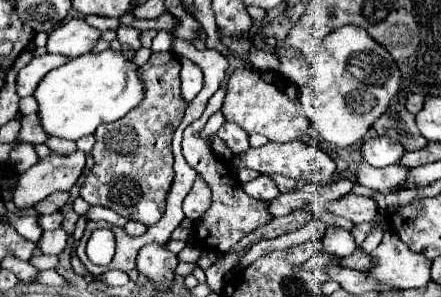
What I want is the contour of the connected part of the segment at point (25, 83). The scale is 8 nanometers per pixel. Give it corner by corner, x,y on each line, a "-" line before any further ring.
43,53
39,57
33,57
31,63
27,63
19,75
17,75
17,93
19,97
27,97
33,95
39,81
55,67
67,63
69,59
65,55
51,55
51,53

